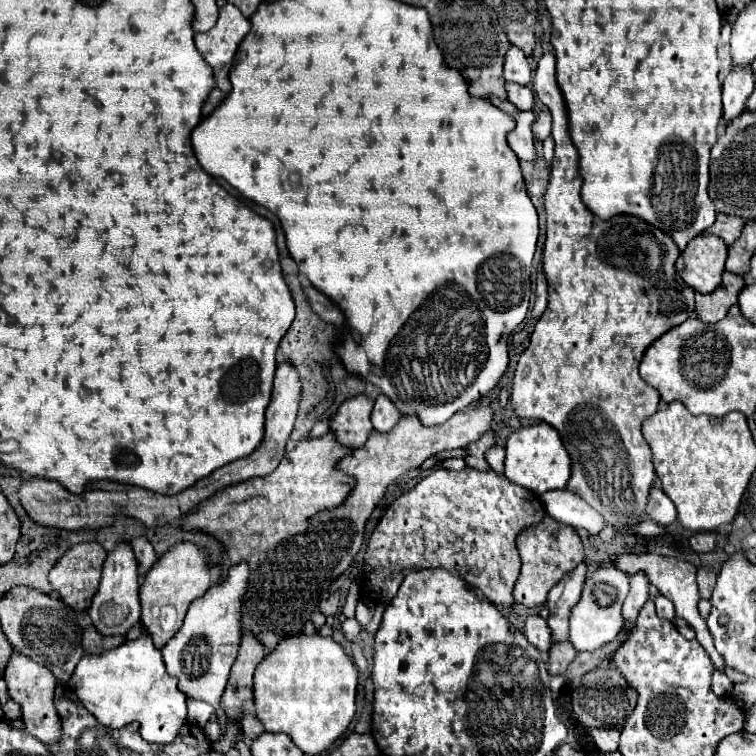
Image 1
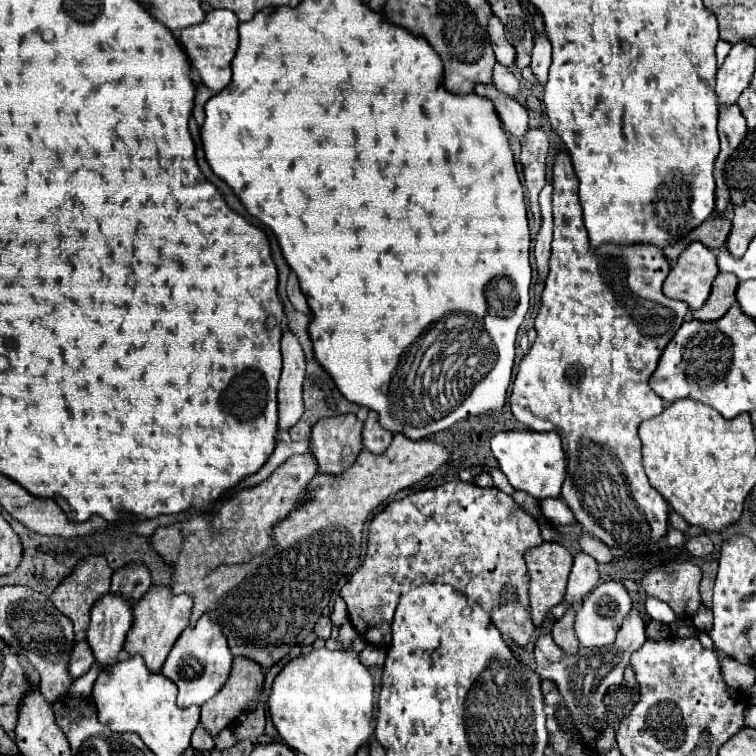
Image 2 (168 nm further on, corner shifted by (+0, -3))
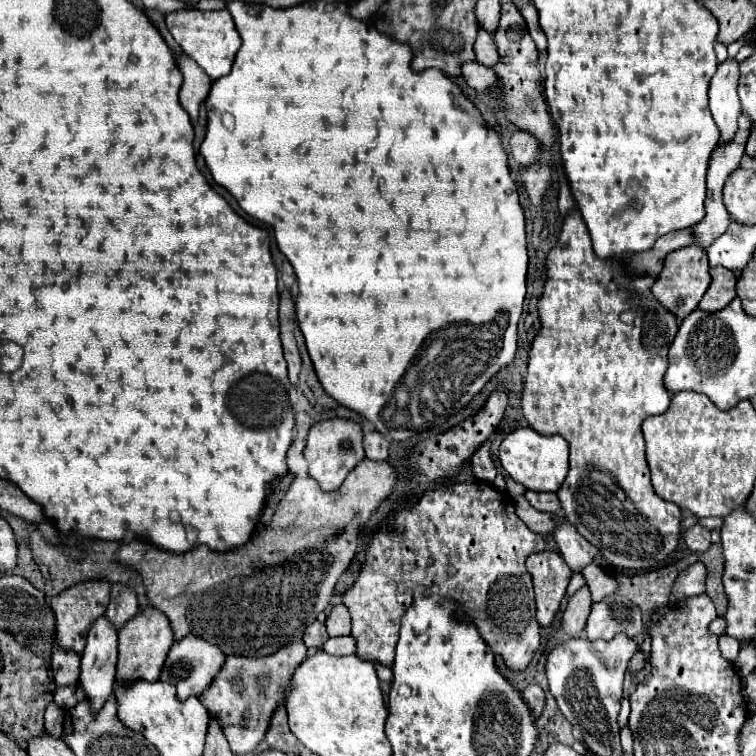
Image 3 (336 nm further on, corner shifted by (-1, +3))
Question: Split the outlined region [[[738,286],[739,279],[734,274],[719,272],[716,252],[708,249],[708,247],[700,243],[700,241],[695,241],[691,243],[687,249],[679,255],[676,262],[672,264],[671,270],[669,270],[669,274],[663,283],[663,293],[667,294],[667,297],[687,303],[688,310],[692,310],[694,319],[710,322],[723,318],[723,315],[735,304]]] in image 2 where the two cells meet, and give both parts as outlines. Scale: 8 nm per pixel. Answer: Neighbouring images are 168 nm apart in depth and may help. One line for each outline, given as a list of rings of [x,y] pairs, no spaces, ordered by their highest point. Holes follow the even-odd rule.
[[[695,241],[672,264],[663,293],[687,303],[688,310],[699,309],[711,294],[712,283],[719,273],[716,252]]]
[[[720,272],[712,283],[711,294],[705,304],[692,310],[692,316],[699,321],[717,321],[736,302],[739,279],[729,272]]]

